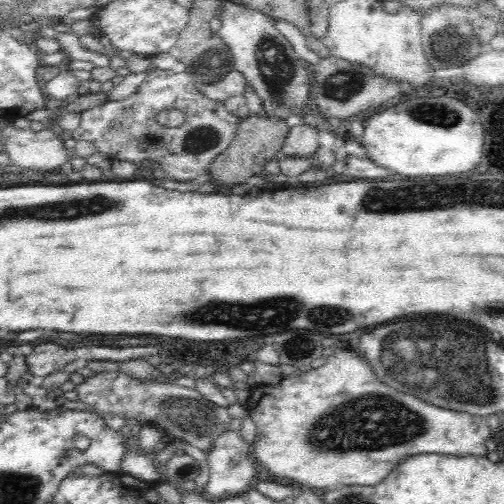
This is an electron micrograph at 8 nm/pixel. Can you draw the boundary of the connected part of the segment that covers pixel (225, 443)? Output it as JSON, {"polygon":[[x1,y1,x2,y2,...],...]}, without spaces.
{"polygon":[[226,430,222,432,212,444,210,450,204,452,208,465,208,480,197,491,202,499,217,501,235,497,249,490,248,483,256,474,254,459,252,459,252,444,246,444,238,431]]}

